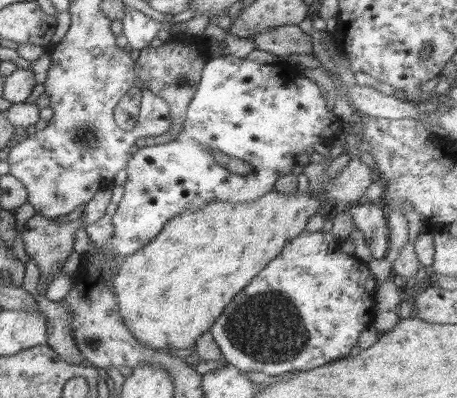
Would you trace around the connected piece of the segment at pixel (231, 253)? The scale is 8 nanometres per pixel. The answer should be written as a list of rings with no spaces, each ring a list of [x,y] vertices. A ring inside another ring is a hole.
[[[298,189],[288,195],[272,190],[252,203],[213,201],[199,211],[185,211],[175,216],[150,244],[125,258],[113,279],[113,293],[124,325],[142,345],[155,350],[193,348],[198,337],[212,327],[233,301],[232,297],[245,289],[288,241],[306,232],[308,219],[318,213],[326,214],[329,209],[330,205],[323,198],[308,191]],[[322,204],[328,207],[325,211],[319,210]]]

